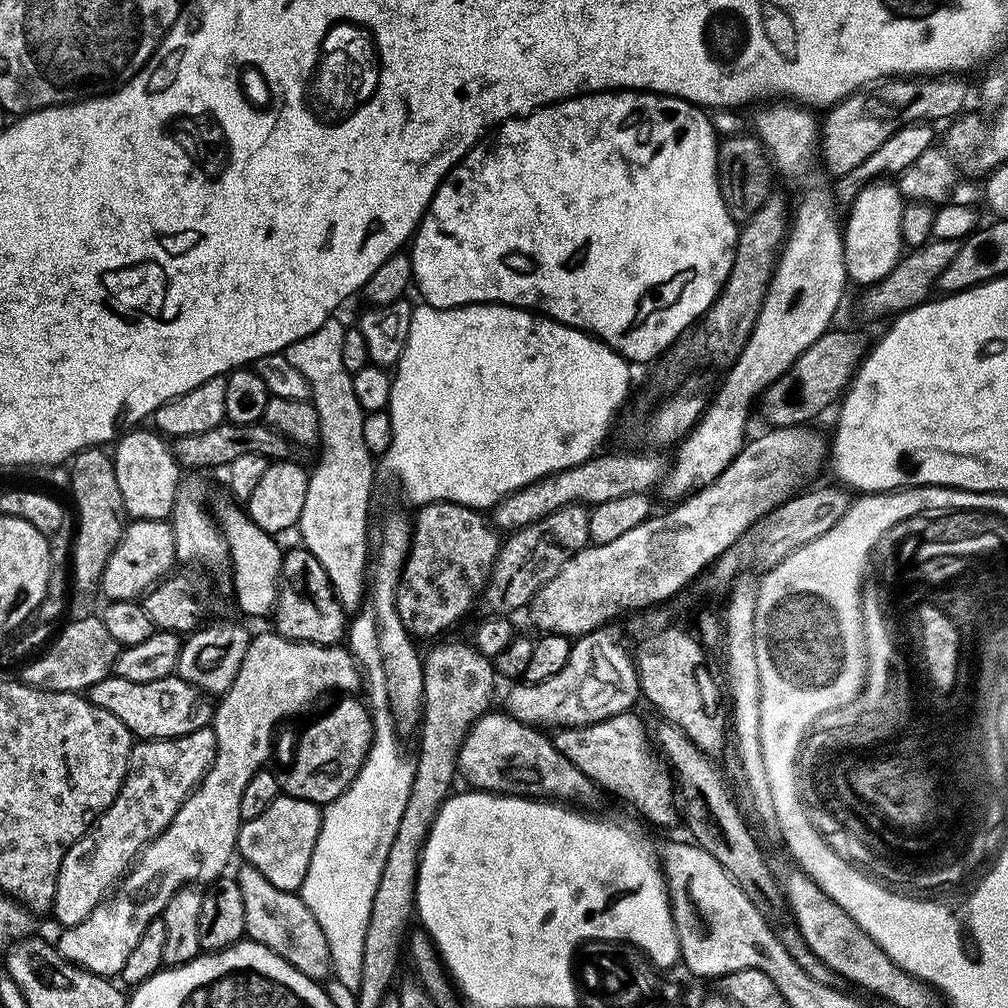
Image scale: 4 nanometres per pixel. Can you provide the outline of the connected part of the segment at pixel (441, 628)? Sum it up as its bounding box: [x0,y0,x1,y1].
[398,504,502,638]

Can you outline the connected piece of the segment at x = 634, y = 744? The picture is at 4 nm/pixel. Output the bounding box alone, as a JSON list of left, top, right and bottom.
[554,714,678,828]

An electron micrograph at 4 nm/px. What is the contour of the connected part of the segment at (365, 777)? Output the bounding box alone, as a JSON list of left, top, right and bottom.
[302,611,417,990]

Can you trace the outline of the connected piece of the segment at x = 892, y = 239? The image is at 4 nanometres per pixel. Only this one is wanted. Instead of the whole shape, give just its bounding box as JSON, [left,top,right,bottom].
[843,182,906,286]

